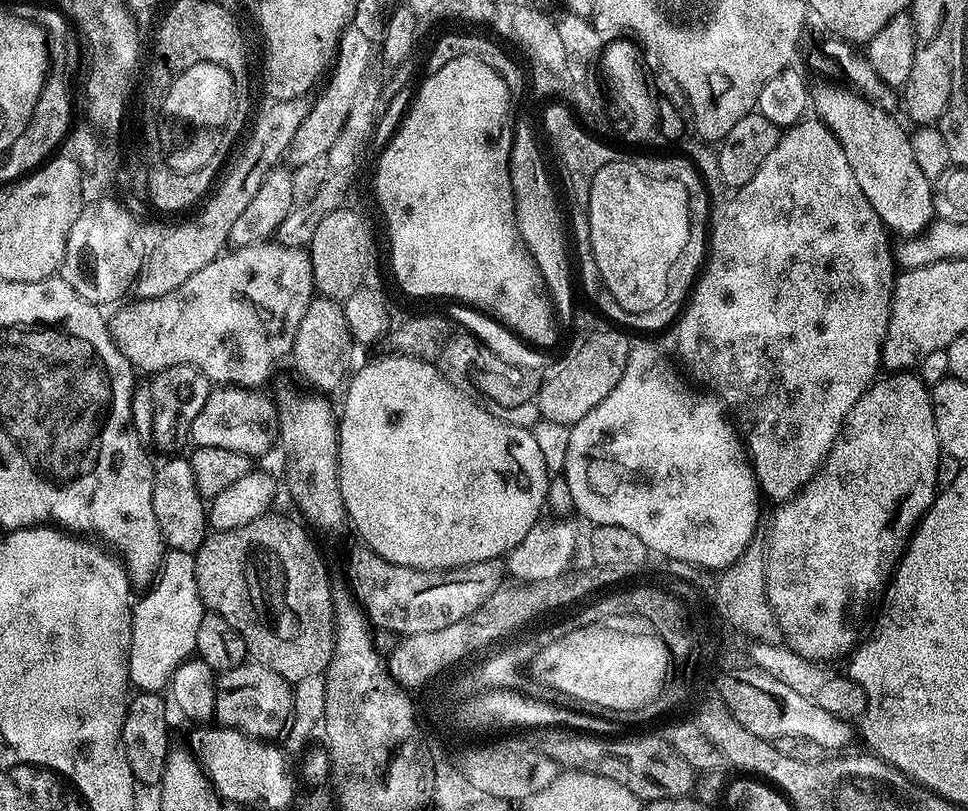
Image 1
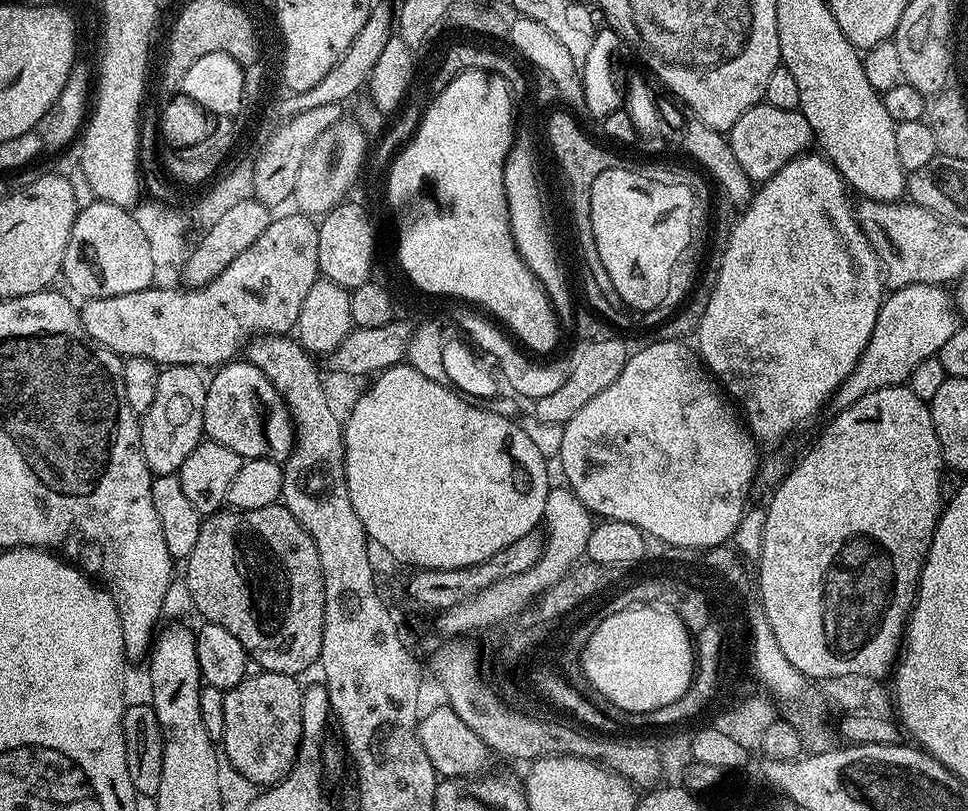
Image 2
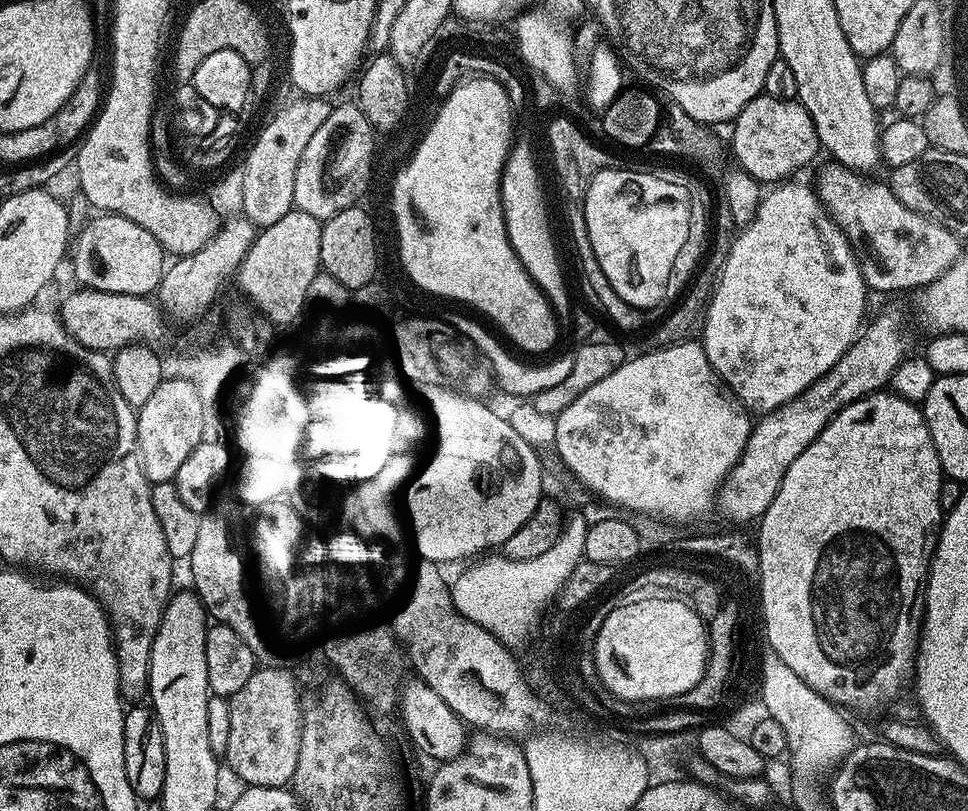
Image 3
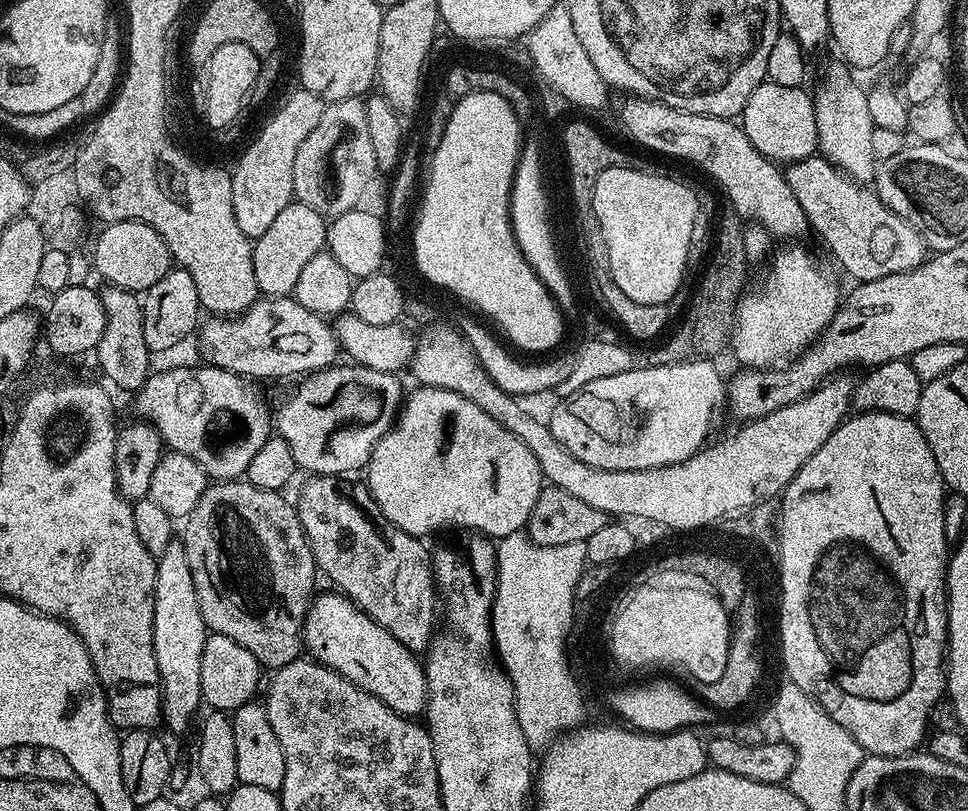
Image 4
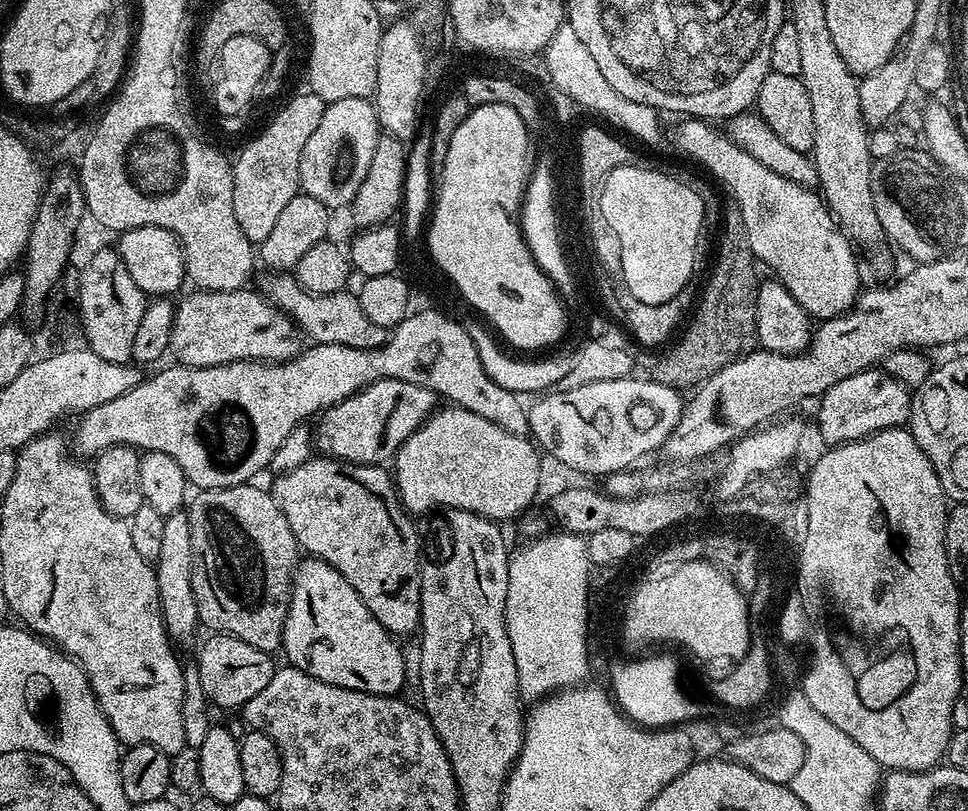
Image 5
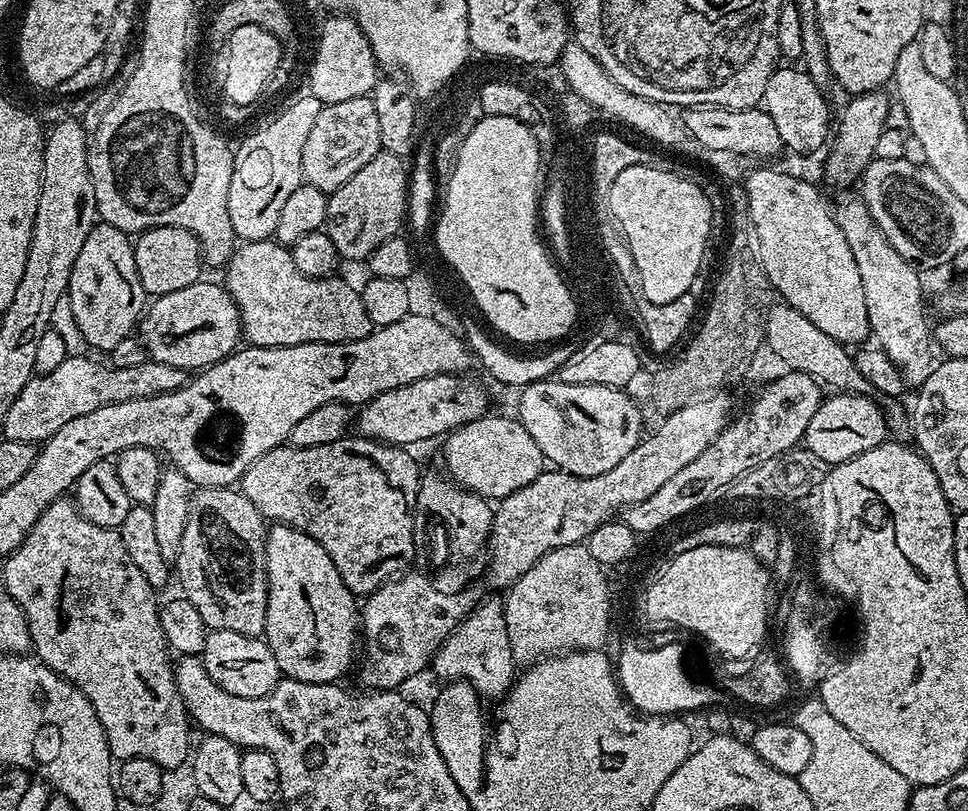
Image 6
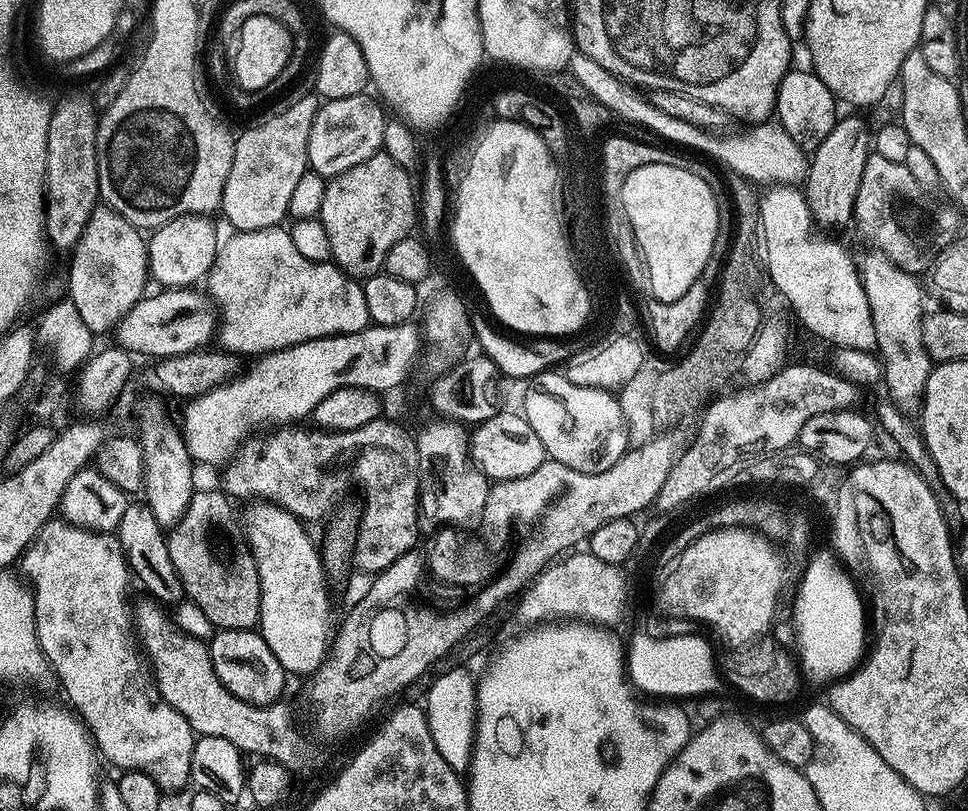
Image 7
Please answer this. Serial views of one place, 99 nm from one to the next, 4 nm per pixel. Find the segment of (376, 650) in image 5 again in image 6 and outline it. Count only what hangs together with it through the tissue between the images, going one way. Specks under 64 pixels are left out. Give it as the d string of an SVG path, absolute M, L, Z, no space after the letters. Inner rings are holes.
M273 523L266 542L266 570L268 571L268 605L263 639L274 654L281 673L289 680L335 684L348 672L358 656L358 600L342 582L338 566L326 550L310 534L300 532L288 524Z

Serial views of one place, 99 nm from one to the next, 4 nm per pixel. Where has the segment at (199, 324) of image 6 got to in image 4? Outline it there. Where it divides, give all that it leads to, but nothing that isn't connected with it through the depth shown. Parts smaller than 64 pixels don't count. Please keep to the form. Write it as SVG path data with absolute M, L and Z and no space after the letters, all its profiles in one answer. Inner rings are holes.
M291 295L257 299L248 311L239 318L208 318L199 325L200 352L213 368L232 372L235 376L251 378L253 381L280 380L283 376L315 374L337 363L338 345L333 325L327 319L302 306Z

